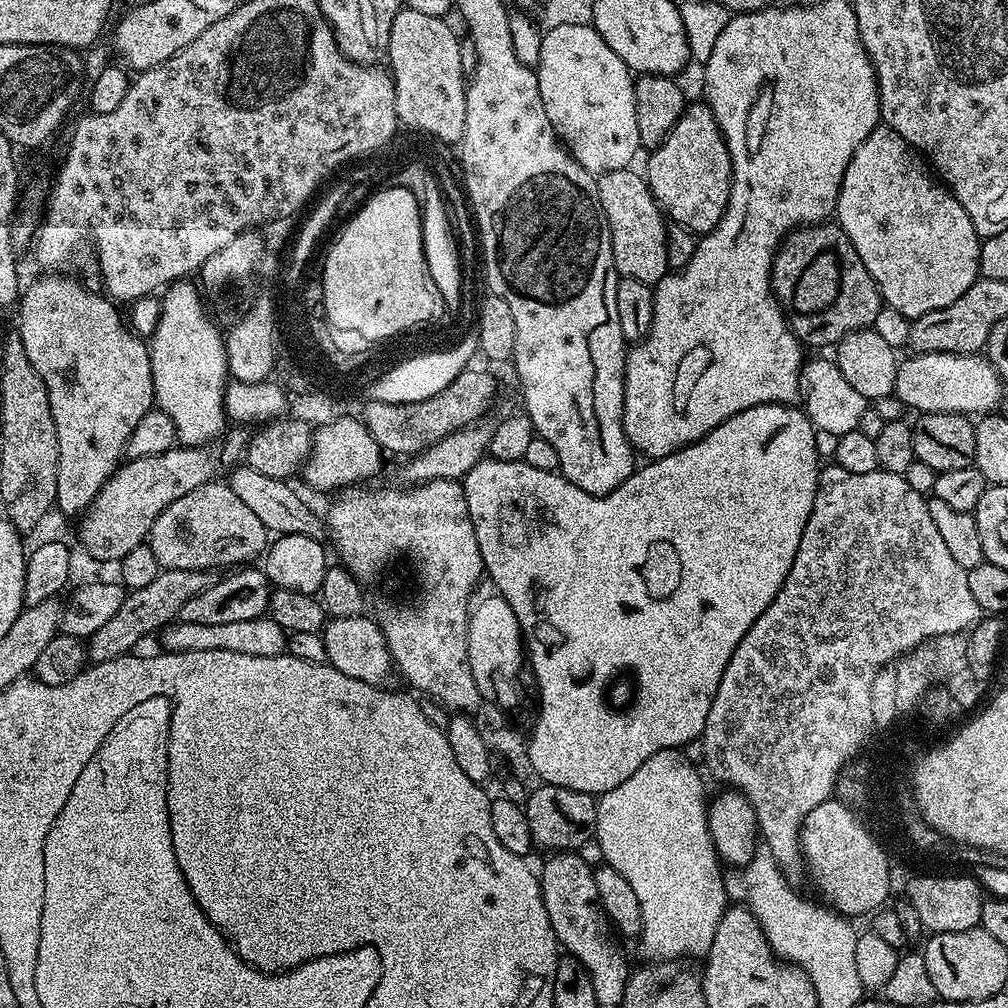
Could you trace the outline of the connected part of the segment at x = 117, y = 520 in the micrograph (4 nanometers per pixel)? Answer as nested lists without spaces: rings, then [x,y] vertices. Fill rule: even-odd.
[[[236,426],[233,429],[233,432],[225,431],[219,443],[211,442],[203,447],[174,446],[162,454],[125,459],[115,474],[104,483],[104,488],[92,505],[82,513],[79,521],[81,542],[98,559],[112,562],[118,562],[130,554],[134,546],[145,543],[158,514],[162,514],[170,502],[178,502],[178,498],[190,494],[190,490],[198,490],[198,486],[213,483],[220,467],[228,470],[241,463],[248,451],[250,436],[243,427]]]

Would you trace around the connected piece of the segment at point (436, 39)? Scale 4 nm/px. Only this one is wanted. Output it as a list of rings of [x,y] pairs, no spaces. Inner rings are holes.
[[[404,6],[394,18],[394,26],[390,26],[390,42],[386,57],[396,91],[397,121],[403,127],[405,124],[408,128],[417,128],[436,140],[445,140],[452,145],[464,137],[466,126],[466,75],[462,70],[459,44],[460,38],[456,36],[445,17],[422,14],[419,10]]]

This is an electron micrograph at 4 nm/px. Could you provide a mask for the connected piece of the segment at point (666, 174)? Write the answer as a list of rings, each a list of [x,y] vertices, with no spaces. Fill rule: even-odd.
[[[689,103],[683,116],[657,148],[651,149],[646,179],[652,197],[671,223],[703,234],[714,230],[730,198],[732,159],[722,130],[707,103]]]

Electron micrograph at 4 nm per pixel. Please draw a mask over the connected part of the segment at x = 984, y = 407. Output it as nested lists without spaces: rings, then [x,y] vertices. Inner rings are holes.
[[[923,352],[912,354],[912,357],[899,361],[895,376],[895,390],[893,395],[899,399],[903,407],[914,409],[914,412],[951,412],[954,404],[964,414],[992,414],[997,411],[1000,399],[1004,396],[1006,385],[995,372],[995,366],[980,354],[967,356],[966,354],[950,354],[949,352]]]

